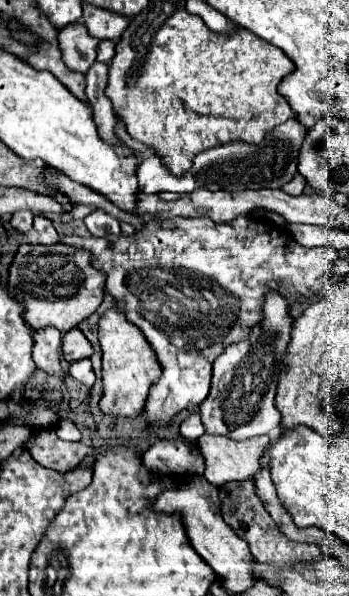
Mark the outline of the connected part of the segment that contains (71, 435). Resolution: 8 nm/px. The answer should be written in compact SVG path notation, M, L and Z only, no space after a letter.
M59 421L57 423L57 427L55 427L55 431L57 431L57 435L61 437L61 439L65 439L65 441L79 441L79 429L75 427L75 423L73 421Z

